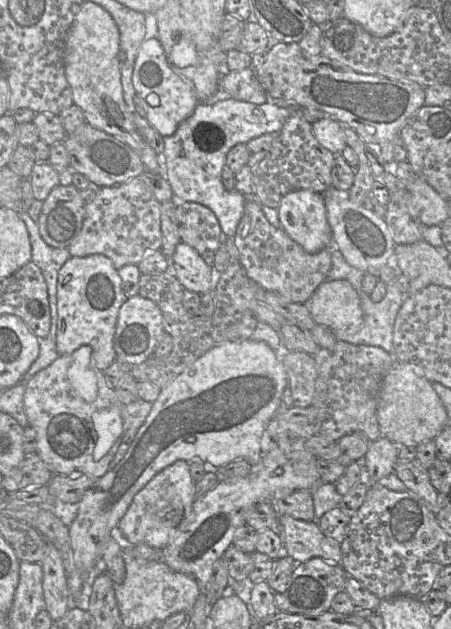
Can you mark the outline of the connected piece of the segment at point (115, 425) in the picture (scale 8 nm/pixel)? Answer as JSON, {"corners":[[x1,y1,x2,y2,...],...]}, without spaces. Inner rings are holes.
{"corners":[[83,345,71,354,59,355,53,363,40,370,26,381,25,385,24,408,28,423,36,432,36,453,46,463,50,470,54,474,60,475,85,474,91,478,99,478,103,476,109,470,109,463,113,459,121,441,123,432,122,408,124,404,122,404,117,397,114,388,106,382,104,372,95,365,92,347,90,345]]}

